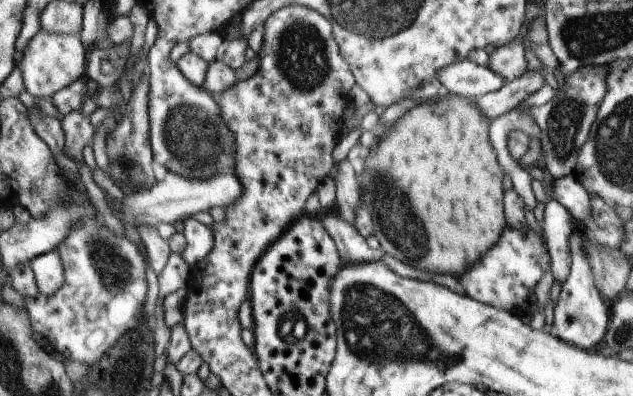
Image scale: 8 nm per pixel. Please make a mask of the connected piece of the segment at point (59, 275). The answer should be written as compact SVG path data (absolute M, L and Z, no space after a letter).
M57 250L40 255L30 263L41 293L54 295L64 287L64 283L67 282L67 272Z

